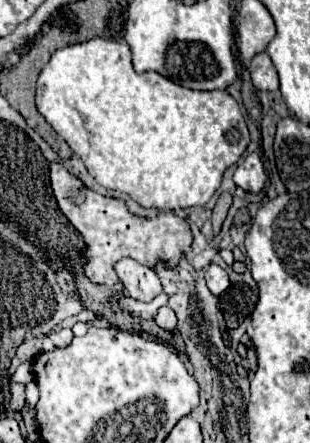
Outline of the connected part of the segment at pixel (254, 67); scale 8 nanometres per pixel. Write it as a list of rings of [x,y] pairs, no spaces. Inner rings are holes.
[[[267,52],[253,56],[249,64],[249,72],[251,72],[251,82],[257,90],[279,90],[277,70]]]

